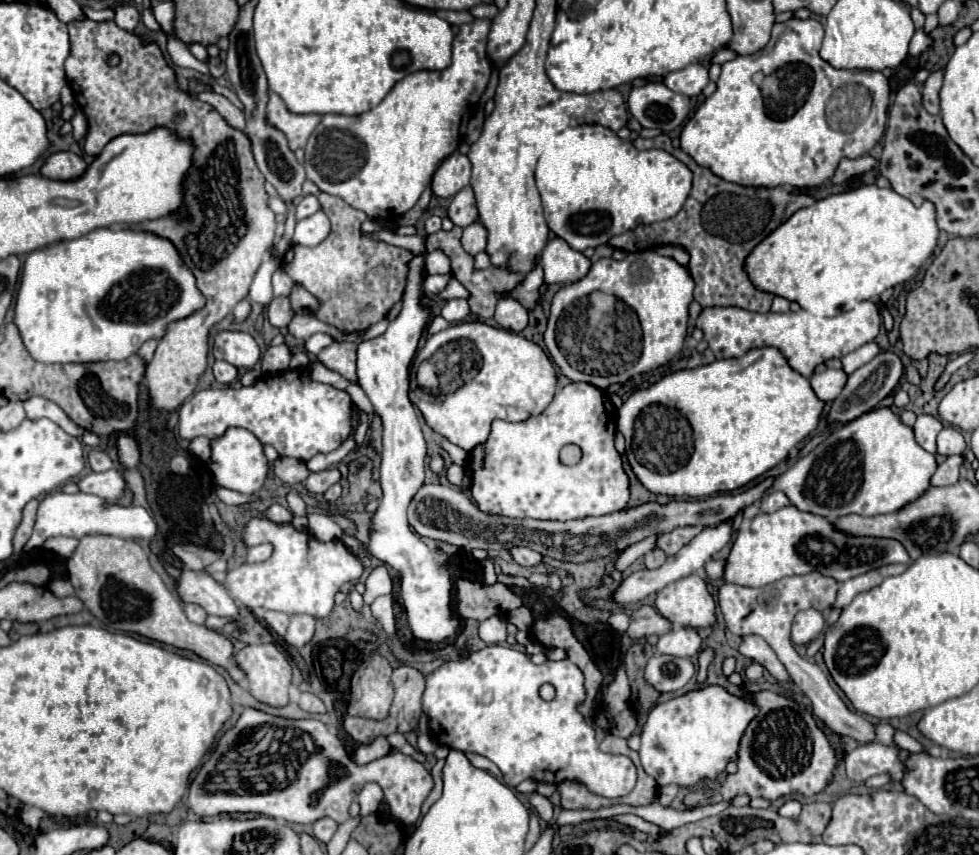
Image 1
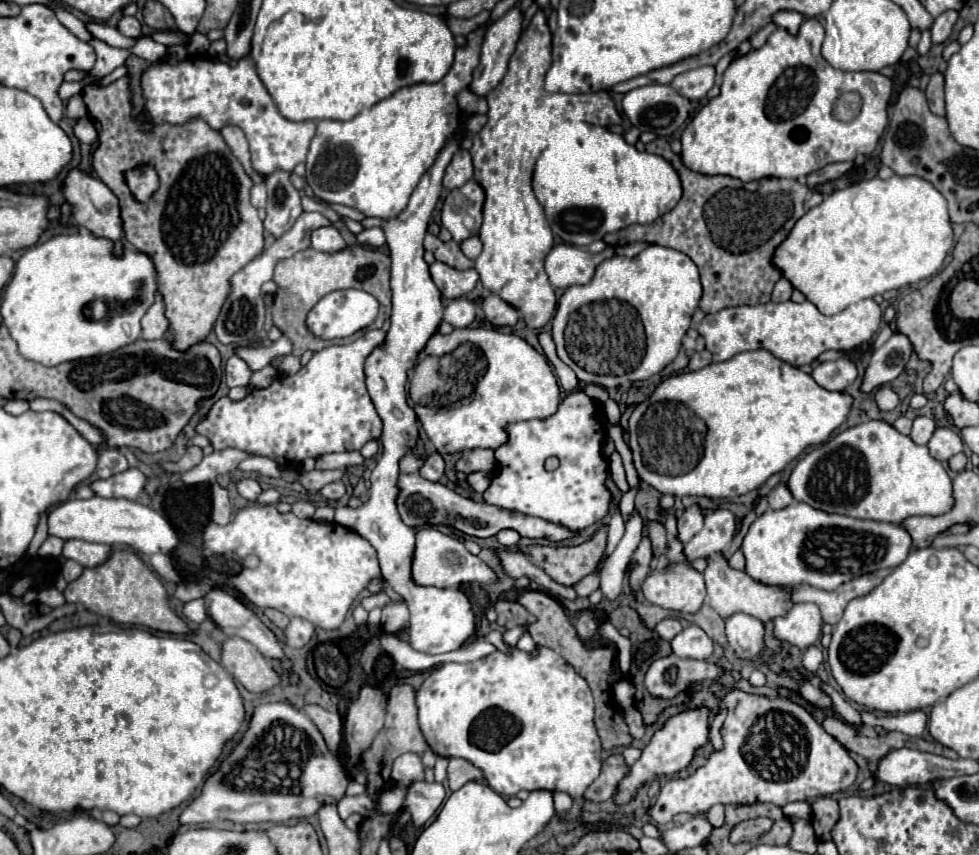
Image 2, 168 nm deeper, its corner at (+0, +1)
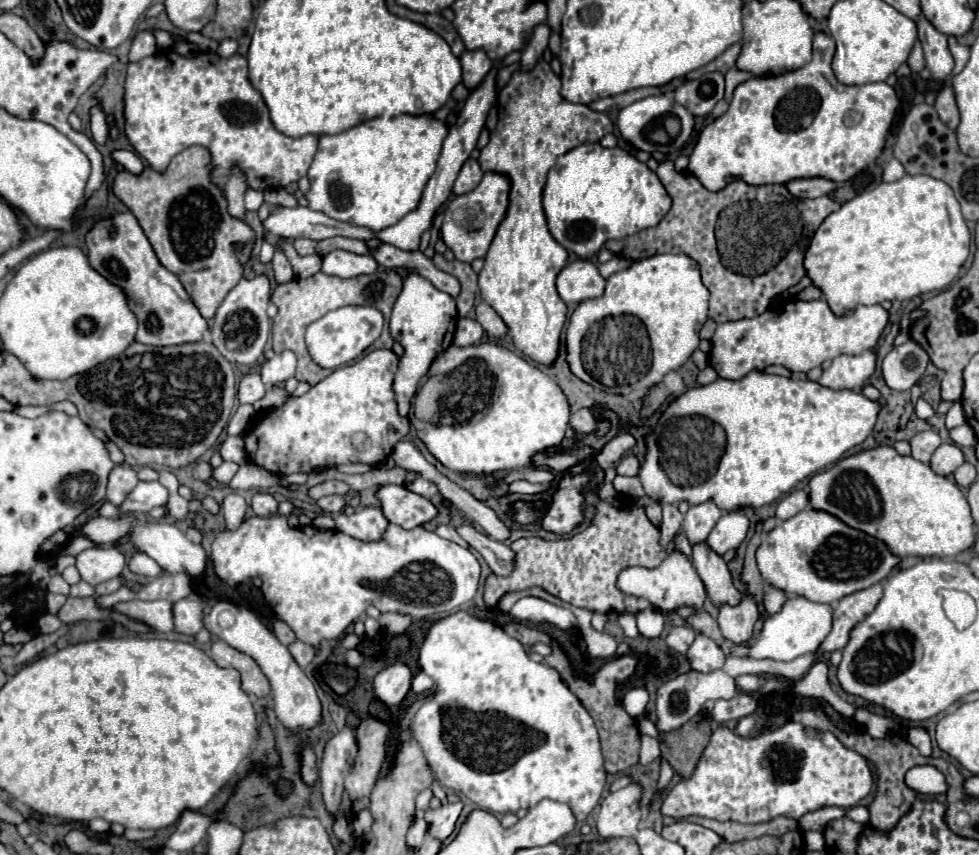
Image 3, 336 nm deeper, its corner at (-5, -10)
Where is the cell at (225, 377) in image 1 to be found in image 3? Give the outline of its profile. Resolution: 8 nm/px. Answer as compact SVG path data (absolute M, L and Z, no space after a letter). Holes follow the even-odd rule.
M248 373L242 377L240 381L240 389L238 389L238 401L240 403L256 403L258 399L262 399L266 393L266 385L262 383L258 373Z

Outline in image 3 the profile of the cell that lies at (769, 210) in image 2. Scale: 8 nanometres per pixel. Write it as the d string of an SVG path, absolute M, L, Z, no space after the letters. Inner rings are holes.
M662 161L656 169L672 199L670 211L650 229L644 229L632 251L628 239L604 243L614 255L636 261L656 253L686 253L702 269L702 281L710 291L710 317L716 323L752 319L762 315L770 301L798 285L806 275L804 255L820 223L840 209L830 197L792 199L784 185L748 185L732 181L722 191L708 191L694 175L678 173L672 161Z

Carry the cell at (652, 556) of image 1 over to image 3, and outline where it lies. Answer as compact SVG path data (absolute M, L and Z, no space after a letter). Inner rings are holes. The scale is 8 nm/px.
M662 505L662 525L660 525L662 539L660 539L660 543L664 547L670 547L674 537L680 533L682 519L684 519L684 515L678 511L678 505Z

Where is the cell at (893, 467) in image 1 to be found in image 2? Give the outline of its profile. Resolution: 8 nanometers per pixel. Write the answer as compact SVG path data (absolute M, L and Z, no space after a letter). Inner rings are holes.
M869 420L853 428L843 430L835 438L815 446L805 456L801 456L787 480L787 486L795 500L809 504L827 514L845 514L851 518L879 520L901 524L907 516L937 516L953 506L951 498L951 478L947 470L929 454L927 446L915 444L909 436L897 432L891 424L883 420Z

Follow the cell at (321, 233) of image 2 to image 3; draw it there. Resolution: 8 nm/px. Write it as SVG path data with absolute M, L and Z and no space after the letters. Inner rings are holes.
M330 251L322 259L322 271L340 279L350 279L356 275L372 275L378 271L378 261L372 255L356 255L350 251Z

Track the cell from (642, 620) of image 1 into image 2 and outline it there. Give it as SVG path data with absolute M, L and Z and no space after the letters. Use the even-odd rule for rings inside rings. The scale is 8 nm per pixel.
M665 618L665 620L661 620L661 622L657 622L657 626L655 626L655 632L659 634L659 636L663 636L663 640L671 640L675 634L679 634L683 630L683 626L679 624L679 620L675 620L675 618Z

